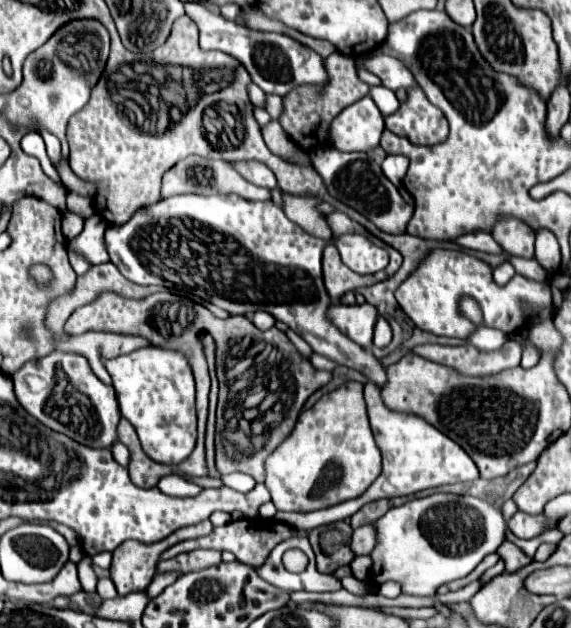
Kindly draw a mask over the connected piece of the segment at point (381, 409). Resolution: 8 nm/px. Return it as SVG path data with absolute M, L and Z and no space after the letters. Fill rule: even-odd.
M373 382L365 384L363 390L365 404L367 404L367 414L371 422L371 430L375 434L375 442L383 454L383 472L381 476L369 486L369 490L355 500L325 508L325 510L313 510L309 514L291 514L291 512L279 512L275 518L299 528L299 530L313 530L317 526L337 522L351 518L361 506L367 502L375 502L381 498L395 498L395 496L411 496L421 490L437 488L443 484L457 484L457 482L473 482L479 478L479 470L475 462L469 458L467 452L463 452L461 446L457 446L451 438L441 434L437 428L427 424L415 414L401 414L401 412L391 412L385 408L379 396L379 388Z

